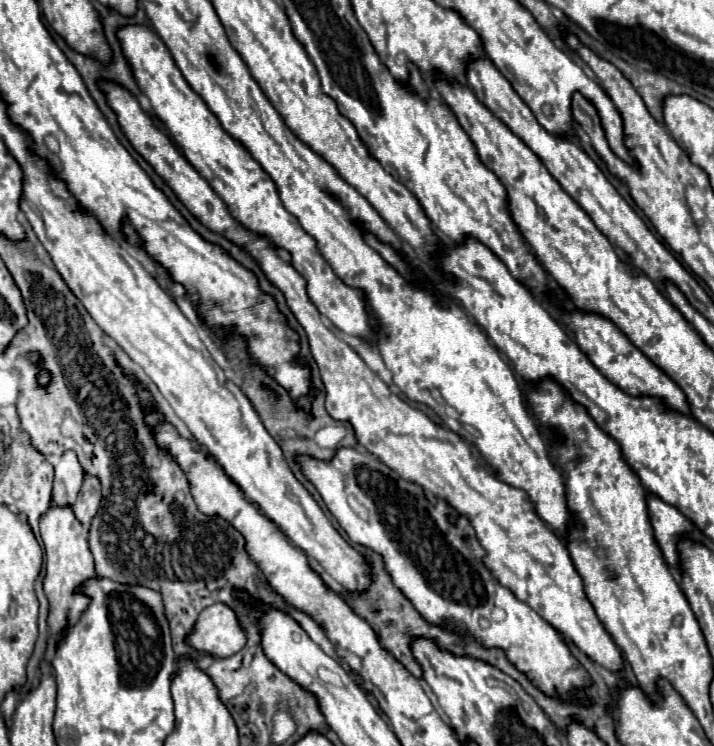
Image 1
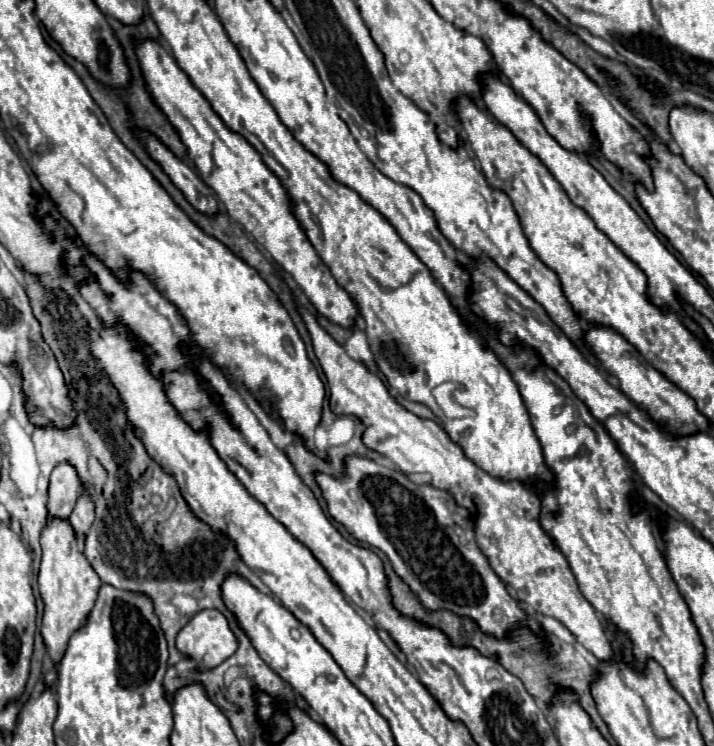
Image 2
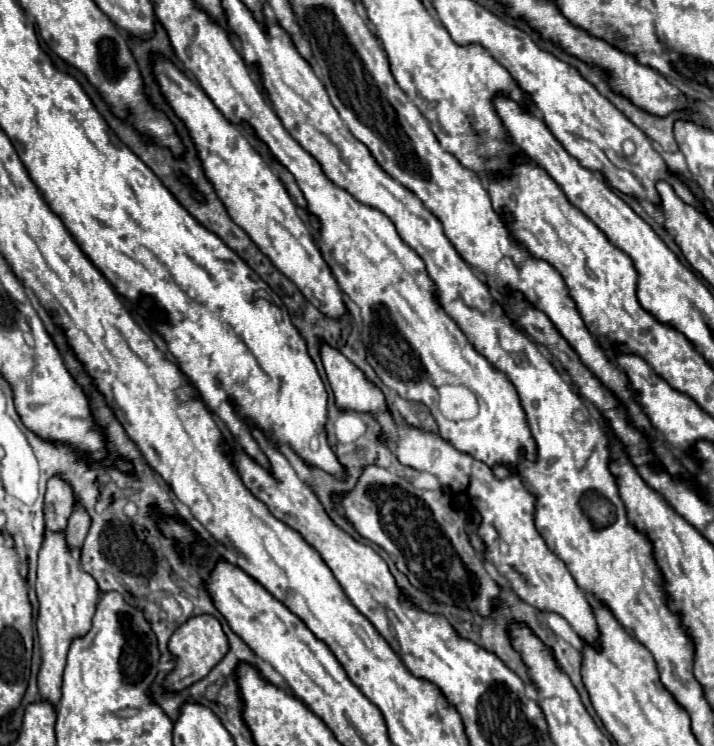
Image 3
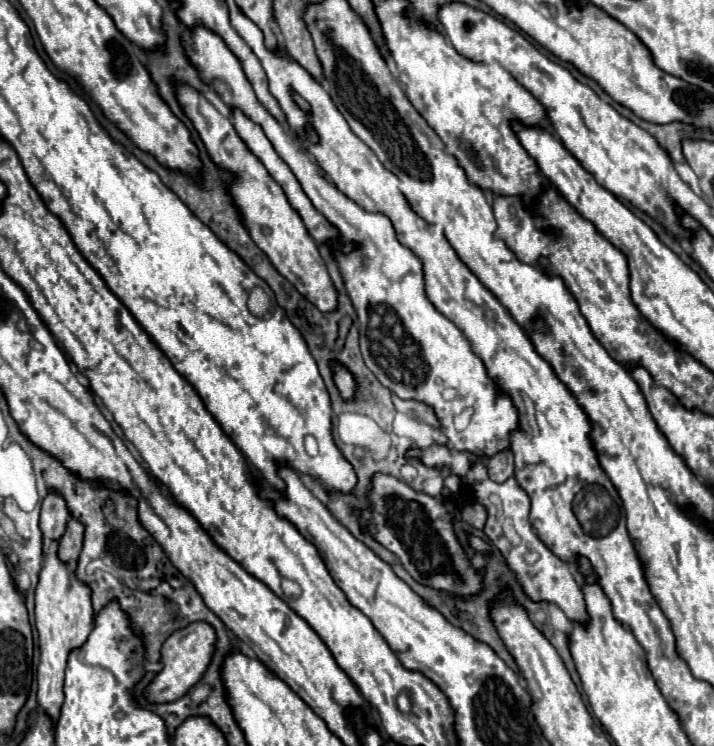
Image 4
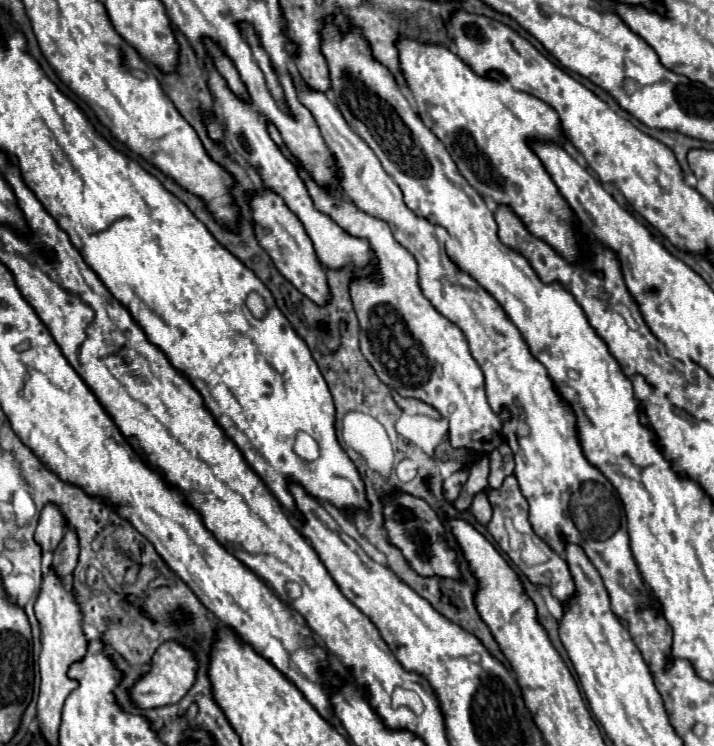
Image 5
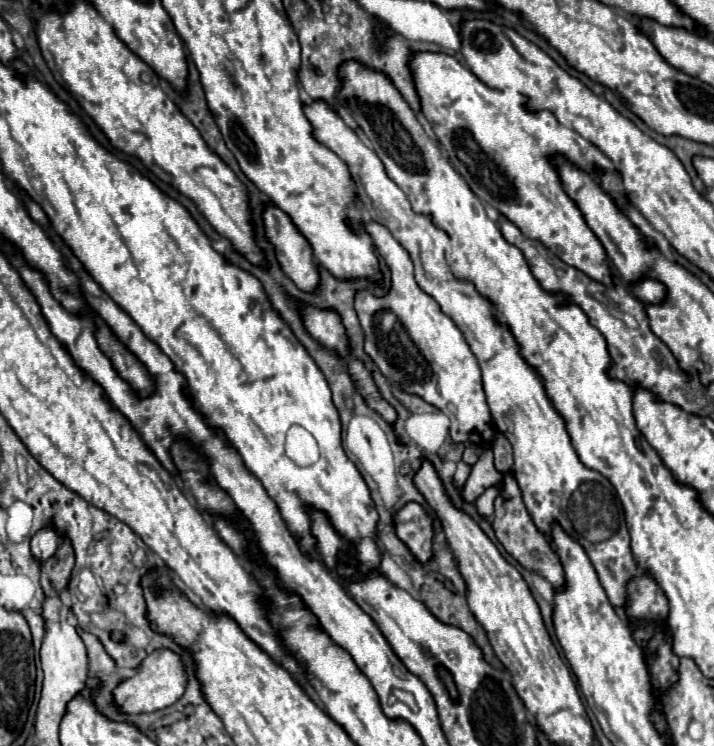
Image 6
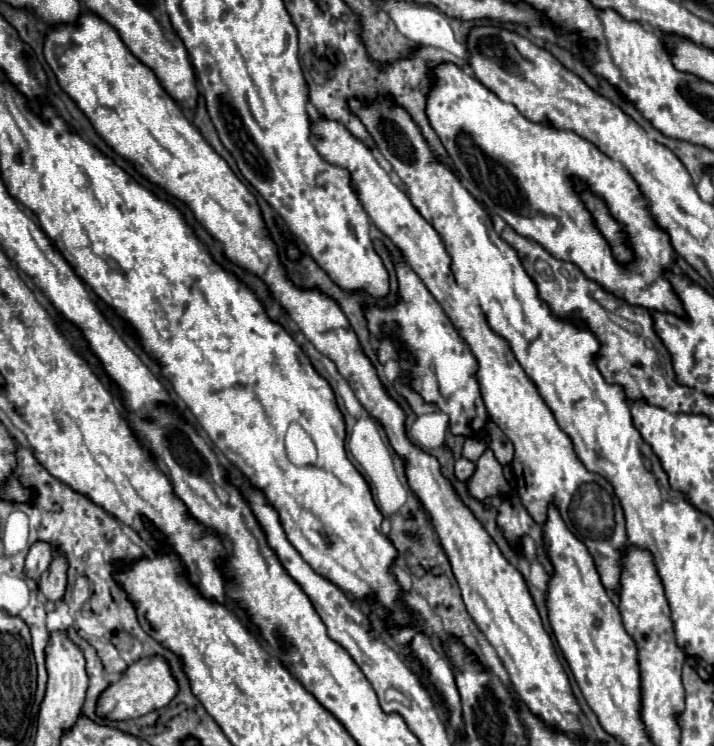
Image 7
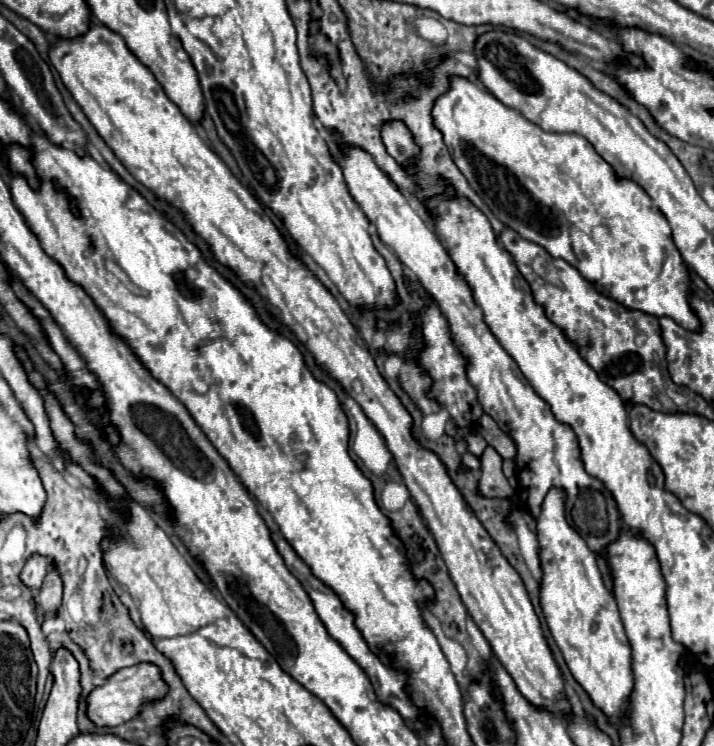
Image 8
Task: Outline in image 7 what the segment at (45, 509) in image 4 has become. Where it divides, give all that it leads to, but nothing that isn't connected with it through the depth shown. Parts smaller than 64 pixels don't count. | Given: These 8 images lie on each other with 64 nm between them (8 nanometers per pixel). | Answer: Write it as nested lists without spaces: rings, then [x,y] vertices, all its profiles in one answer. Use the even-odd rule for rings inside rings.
[[[36,542],[34,546],[30,546],[28,554],[26,554],[26,566],[24,572],[28,578],[32,580],[40,580],[40,576],[46,572],[46,568],[52,562],[52,548],[46,542]]]

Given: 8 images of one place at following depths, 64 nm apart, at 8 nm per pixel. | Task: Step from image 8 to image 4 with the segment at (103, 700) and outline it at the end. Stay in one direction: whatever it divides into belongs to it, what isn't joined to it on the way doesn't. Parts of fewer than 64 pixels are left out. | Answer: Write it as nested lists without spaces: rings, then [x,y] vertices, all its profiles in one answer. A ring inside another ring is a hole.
[[[194,622],[184,630],[174,632],[160,650],[162,656],[162,670],[154,676],[154,680],[144,688],[144,698],[150,704],[164,704],[164,702],[174,702],[182,698],[204,674],[206,666],[210,664],[212,652],[214,652],[214,628],[206,622]]]

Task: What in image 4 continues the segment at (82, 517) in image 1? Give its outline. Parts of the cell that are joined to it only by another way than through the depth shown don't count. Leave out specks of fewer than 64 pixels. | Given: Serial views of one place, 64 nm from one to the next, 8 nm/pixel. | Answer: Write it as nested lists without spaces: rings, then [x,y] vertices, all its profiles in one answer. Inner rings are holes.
[[[70,518],[66,532],[58,542],[58,556],[70,568],[76,566],[76,562],[78,562],[78,556],[82,550],[82,540],[84,540],[84,526],[78,520]]]

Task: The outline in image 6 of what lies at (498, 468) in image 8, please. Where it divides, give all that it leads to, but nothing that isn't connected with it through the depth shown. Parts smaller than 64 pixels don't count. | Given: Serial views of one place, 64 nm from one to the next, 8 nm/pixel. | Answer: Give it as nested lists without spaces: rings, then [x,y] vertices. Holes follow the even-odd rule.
[[[484,450],[478,458],[478,462],[472,466],[472,474],[468,476],[462,496],[466,502],[474,502],[486,488],[490,486],[502,486],[502,474],[494,466],[492,450]]]

